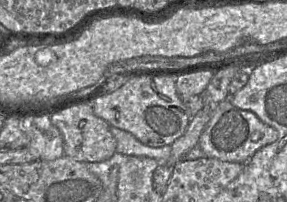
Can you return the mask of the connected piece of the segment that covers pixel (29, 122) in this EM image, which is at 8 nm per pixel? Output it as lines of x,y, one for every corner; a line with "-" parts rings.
50,115
27,116
21,119
28,134
27,148
35,160
51,161
64,156
63,138

